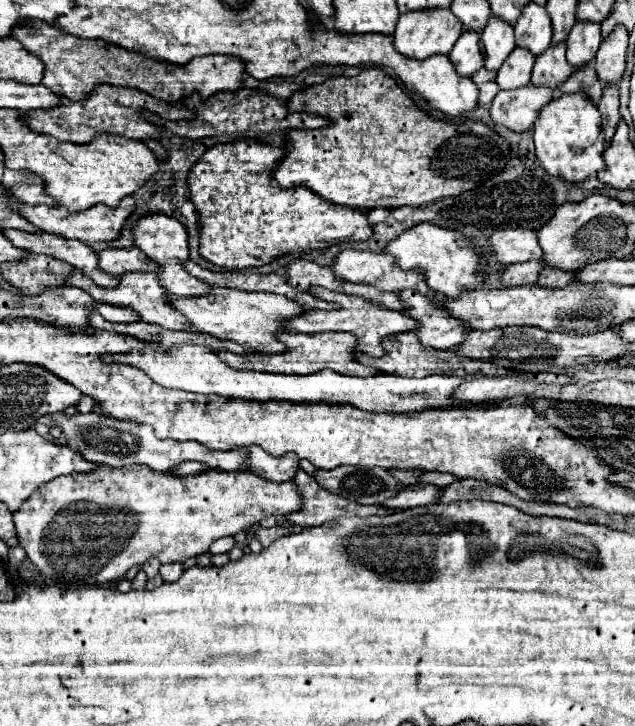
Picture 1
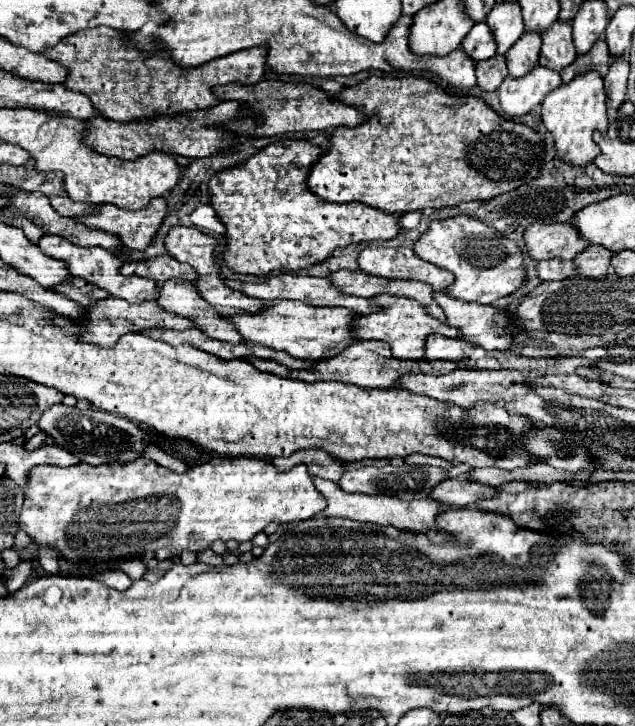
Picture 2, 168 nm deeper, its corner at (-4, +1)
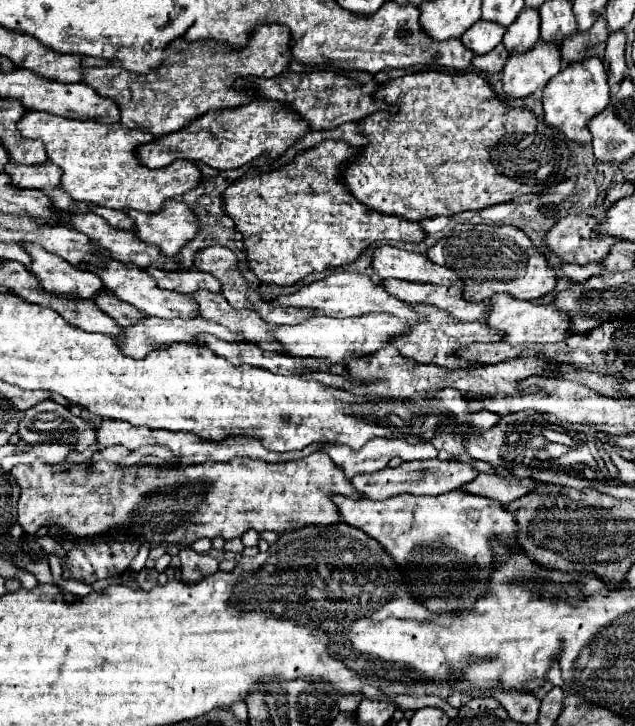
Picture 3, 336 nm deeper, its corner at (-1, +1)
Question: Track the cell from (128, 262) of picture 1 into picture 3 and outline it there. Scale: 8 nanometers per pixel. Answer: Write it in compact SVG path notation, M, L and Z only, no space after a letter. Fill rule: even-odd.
M169 271L169 275L159 275L159 283L165 289L173 289L177 293L195 293L199 289L207 289L213 293L221 293L221 283L203 271ZM163 277L169 277L167 285L161 281Z

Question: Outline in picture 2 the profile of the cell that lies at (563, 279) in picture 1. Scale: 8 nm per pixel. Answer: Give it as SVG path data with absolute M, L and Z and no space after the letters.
M590 245L588 249L584 249L584 253L580 253L574 259L576 273L586 275L586 277L604 277L608 275L610 257L612 253L608 253L608 249L602 249L600 245Z

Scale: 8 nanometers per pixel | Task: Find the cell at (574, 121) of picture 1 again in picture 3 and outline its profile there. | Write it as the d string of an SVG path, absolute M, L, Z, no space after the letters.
M589 57L583 61L569 63L555 75L543 91L543 111L545 121L557 129L561 129L571 141L581 145L591 143L591 135L587 123L593 115L601 113L609 105L609 85L607 85L607 71L599 57Z

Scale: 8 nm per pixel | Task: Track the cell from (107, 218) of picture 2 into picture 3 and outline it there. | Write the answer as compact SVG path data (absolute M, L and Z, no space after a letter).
M167 199L157 213L129 213L137 223L135 235L145 243L157 243L169 257L175 257L199 233L199 219L183 201Z

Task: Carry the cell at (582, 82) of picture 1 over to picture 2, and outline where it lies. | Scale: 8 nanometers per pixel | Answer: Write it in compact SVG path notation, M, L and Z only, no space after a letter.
M600 39L600 43L596 43L596 47L592 47L592 51L588 51L586 55L578 55L578 59L564 67L564 71L560 73L562 83L570 83L576 75L586 73L586 71L598 71L602 77L608 73L610 67L610 55L608 55L608 47L604 43L604 39Z

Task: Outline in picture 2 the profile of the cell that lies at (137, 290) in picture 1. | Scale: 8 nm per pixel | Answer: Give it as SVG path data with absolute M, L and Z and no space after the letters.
M168 279L158 283L158 299L156 305L176 313L180 317L190 319L200 331L204 331L210 339L222 339L228 343L240 343L240 335L220 319L220 313L208 305L196 291L194 285L182 279Z

